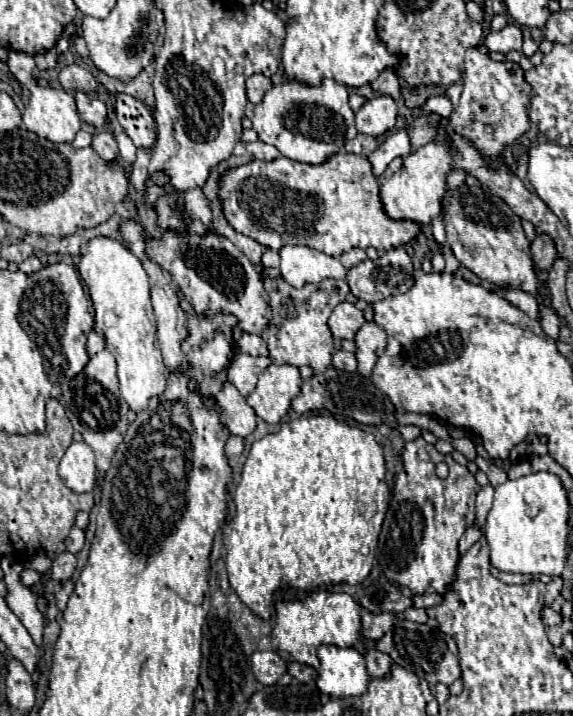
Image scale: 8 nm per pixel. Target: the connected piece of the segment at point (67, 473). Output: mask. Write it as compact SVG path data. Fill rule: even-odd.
M73 442L59 464L59 476L73 492L91 492L95 484L95 454L85 442Z

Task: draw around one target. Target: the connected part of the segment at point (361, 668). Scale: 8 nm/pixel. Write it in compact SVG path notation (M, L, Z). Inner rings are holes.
M319 646L317 688L327 696L359 696L367 690L365 658L355 648Z

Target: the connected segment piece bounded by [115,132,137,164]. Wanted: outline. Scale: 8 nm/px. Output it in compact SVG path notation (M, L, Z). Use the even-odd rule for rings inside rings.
M125 132L117 134L115 138L117 138L117 144L119 144L119 154L123 156L123 160L125 160L125 162L129 162L129 164L133 164L133 162L135 162L135 152L137 152L137 148L133 146L131 138L129 138Z

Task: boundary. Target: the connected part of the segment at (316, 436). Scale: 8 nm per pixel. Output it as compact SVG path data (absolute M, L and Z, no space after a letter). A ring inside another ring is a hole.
M331 414L299 416L295 420L285 422L277 434L269 434L269 436L253 442L251 452L247 456L247 462L243 466L241 482L237 484L235 498L233 498L235 516L227 522L227 526L223 530L223 542L225 542L225 550L227 550L225 564L227 564L227 572L229 572L229 584L239 594L239 598L243 600L245 606L249 606L257 616L267 620L271 616L269 608L273 602L273 594L279 588L297 588L303 592L313 592L321 586L341 584L341 582L359 584L367 578L367 574L371 572L371 562L375 558L375 550L377 550L377 536L381 532L385 510L387 510L389 498L391 498L391 490L389 490L387 480L385 480L385 458L383 458L383 454L385 454L385 450L375 440L373 434L367 434L357 426L349 426L345 422L339 422Z

